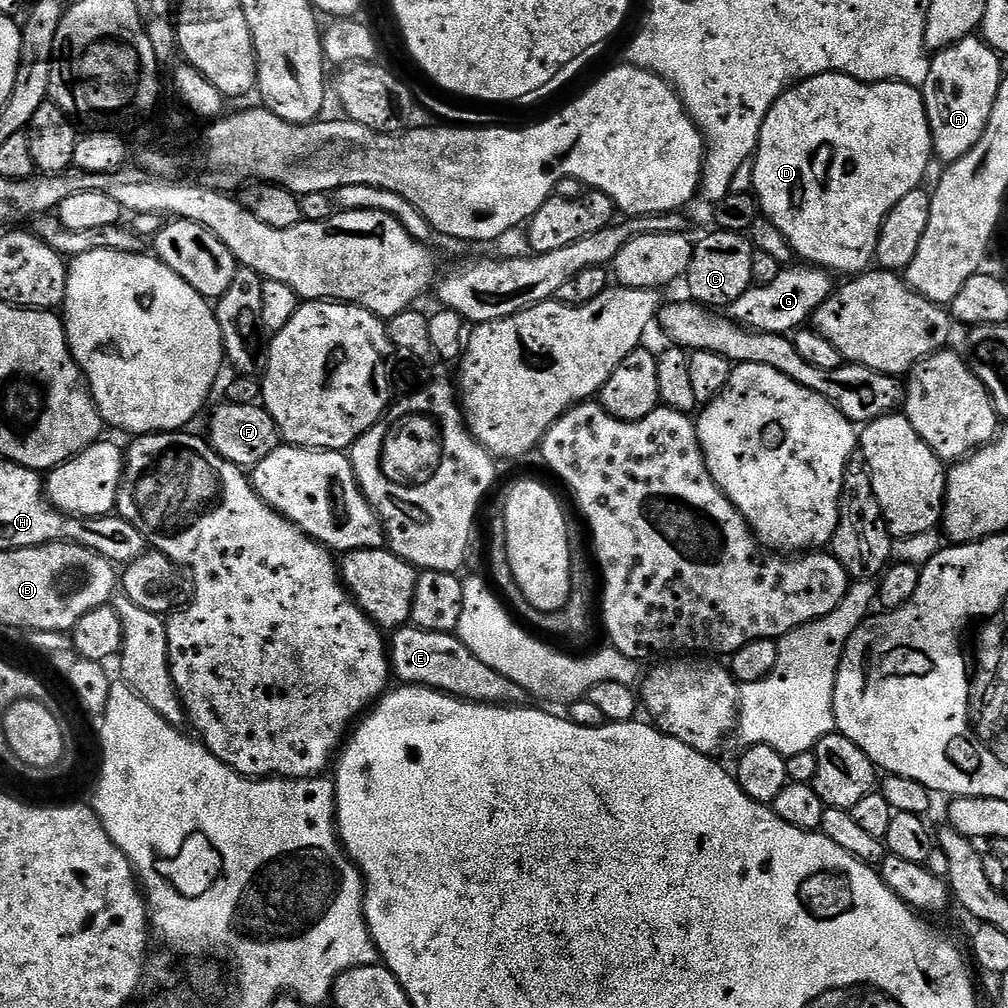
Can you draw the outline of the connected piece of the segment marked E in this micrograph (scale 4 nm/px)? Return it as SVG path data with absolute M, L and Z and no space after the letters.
M405 626L391 633L387 645L390 672L401 685L417 684L419 688L432 688L460 700L473 700L475 704L499 704L501 706L524 706L530 697L506 674L490 670L486 662L474 658L474 654L461 642L460 637L450 632L422 630Z

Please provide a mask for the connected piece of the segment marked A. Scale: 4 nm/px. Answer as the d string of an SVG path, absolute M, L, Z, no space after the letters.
M976 34L967 36L966 39L954 46L943 48L941 52L937 52L931 57L930 74L924 83L922 95L932 131L932 150L939 159L941 156L944 162L962 158L967 152L974 150L974 146L982 138L982 134L990 122L994 102L998 98L1002 79L1000 59L998 53Z

